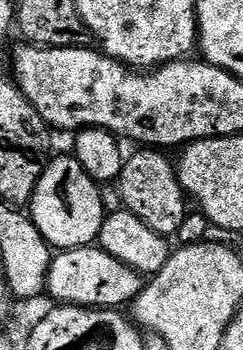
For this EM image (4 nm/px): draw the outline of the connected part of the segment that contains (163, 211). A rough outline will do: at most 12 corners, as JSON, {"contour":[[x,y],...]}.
{"contour":[[166,153],[126,155],[125,209],[153,232],[178,235],[189,213]]}

